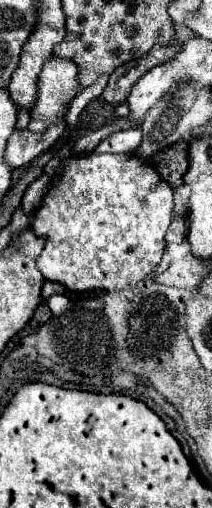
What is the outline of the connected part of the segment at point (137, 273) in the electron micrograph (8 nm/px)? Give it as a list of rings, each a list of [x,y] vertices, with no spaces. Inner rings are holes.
[[[90,152],[64,160],[60,168],[68,168],[68,176],[60,176],[60,172],[52,176],[44,202],[32,218],[32,230],[46,238],[46,248],[36,260],[38,270],[42,270],[46,280],[60,282],[72,292],[96,288],[116,290],[140,282],[160,262],[166,246],[164,236],[172,220],[170,184],[166,184],[160,174],[136,154]]]

